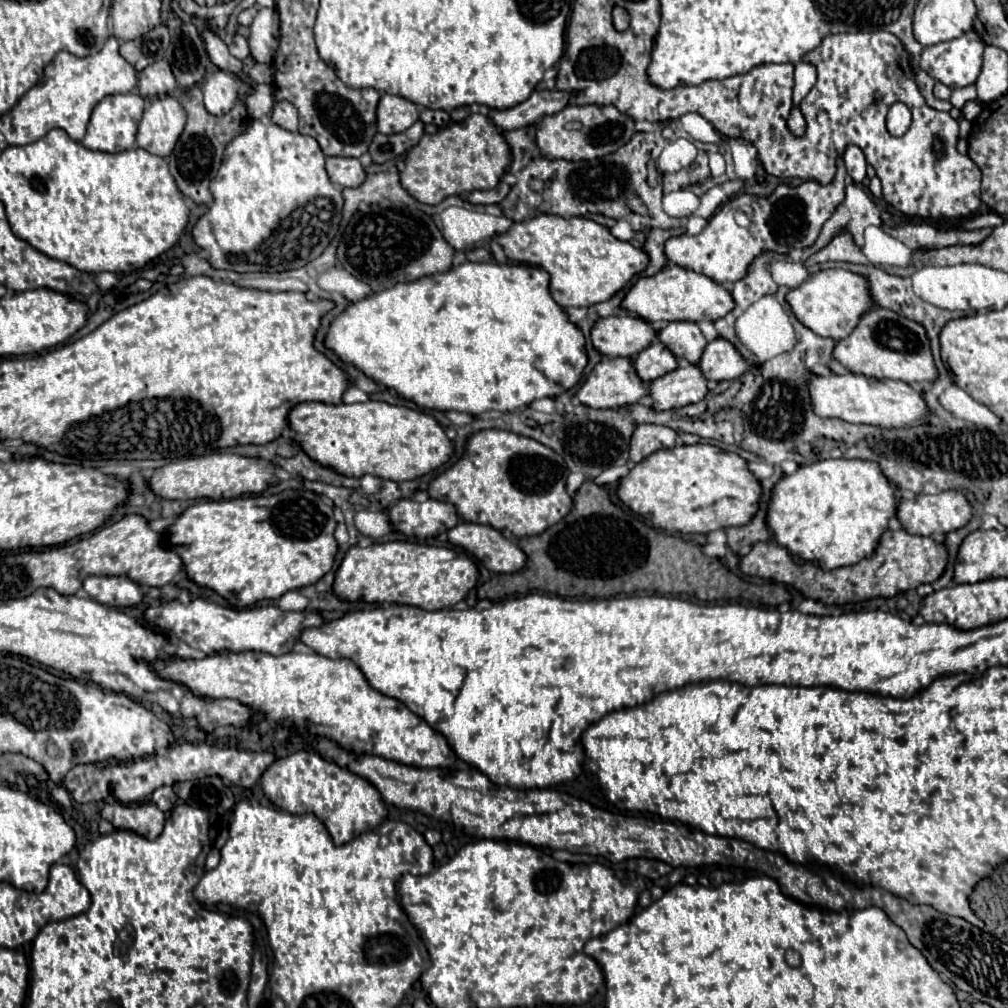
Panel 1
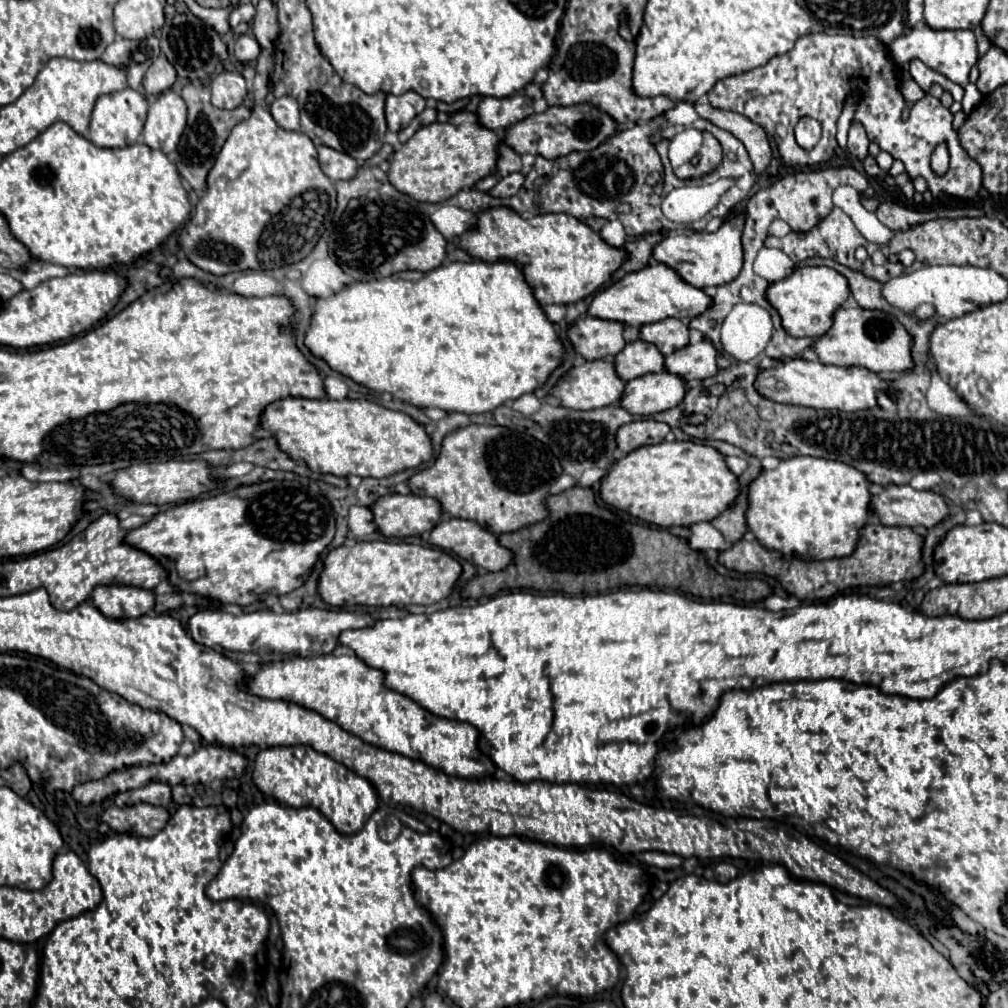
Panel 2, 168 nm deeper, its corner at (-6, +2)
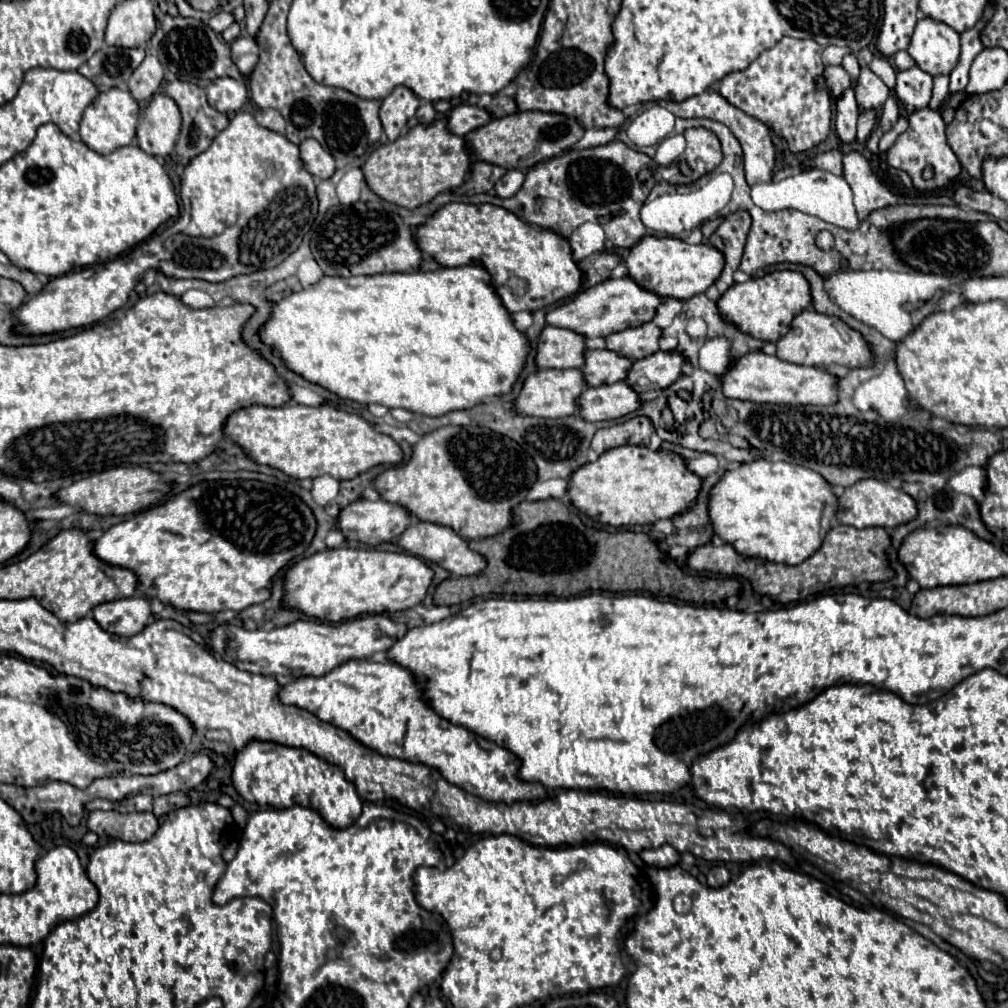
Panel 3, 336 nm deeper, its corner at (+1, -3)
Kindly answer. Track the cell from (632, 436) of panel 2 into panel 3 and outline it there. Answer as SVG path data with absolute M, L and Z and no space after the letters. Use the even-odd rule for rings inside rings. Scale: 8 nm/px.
M634 416L622 424L614 424L608 428L602 428L594 434L590 448L596 454L602 454L610 448L624 446L624 444L636 444L636 446L648 446L650 436L654 434L654 424L648 420L648 416Z

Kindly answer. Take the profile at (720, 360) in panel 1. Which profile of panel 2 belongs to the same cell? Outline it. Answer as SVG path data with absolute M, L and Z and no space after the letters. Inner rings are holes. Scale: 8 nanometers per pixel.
M705 339L695 345L687 345L687 347L675 351L673 355L667 355L665 367L669 373L681 375L687 381L707 379L707 377L715 375L715 371L719 371L717 359L719 359L719 353L717 353L715 345L709 339Z

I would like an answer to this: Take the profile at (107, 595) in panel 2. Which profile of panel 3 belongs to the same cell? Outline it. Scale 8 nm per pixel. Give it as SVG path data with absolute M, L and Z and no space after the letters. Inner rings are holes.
M142 596L120 598L114 602L104 602L92 610L94 620L110 634L134 636L146 628L148 618L152 618L150 602Z

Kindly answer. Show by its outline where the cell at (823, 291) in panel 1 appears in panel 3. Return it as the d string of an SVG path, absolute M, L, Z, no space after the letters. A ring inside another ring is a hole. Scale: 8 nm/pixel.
M770 272L762 278L750 278L748 282L734 284L720 296L716 306L720 308L720 316L734 324L742 334L750 334L758 340L776 342L780 336L784 336L790 328L790 322L796 314L802 310L808 310L812 304L810 300L810 286L806 278L800 272Z

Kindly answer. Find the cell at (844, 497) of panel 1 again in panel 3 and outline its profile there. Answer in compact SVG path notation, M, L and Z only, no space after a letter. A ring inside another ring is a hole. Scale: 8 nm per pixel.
M764 458L726 470L712 486L708 500L708 518L716 536L742 556L782 564L800 564L812 556L830 530L834 512L836 494L818 472Z

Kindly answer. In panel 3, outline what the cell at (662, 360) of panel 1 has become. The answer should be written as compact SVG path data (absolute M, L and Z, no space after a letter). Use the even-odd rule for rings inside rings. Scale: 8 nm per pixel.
M586 350L584 366L580 370L586 386L602 386L602 384L614 384L624 380L630 366L632 366L632 360L616 356L616 352Z

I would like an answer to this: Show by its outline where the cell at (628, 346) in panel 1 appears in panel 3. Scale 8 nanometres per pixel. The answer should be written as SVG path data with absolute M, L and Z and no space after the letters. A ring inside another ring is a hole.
M544 326L538 338L534 362L538 368L582 368L584 338L572 330Z

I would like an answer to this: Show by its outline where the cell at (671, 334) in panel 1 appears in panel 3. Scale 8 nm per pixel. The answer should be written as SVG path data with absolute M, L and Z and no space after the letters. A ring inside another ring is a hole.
M648 322L636 328L626 328L610 334L606 338L606 348L616 352L618 356L638 360L658 352L660 336L662 336L660 328L654 322Z

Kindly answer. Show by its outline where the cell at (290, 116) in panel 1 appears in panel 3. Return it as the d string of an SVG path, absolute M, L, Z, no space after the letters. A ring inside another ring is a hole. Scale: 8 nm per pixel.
M268 108L268 110L258 110L256 114L254 114L254 118L256 118L256 122L262 126L262 128L268 128L268 130L274 130L274 132L278 132L278 134L284 134L284 118L280 116L280 112L278 110L274 110L274 108Z

